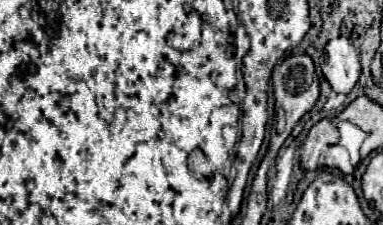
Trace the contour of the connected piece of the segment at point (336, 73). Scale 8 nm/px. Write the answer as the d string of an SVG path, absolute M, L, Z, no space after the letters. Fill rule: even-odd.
M347 37L331 39L325 47L325 63L321 65L325 79L335 93L349 93L361 75L359 53Z

